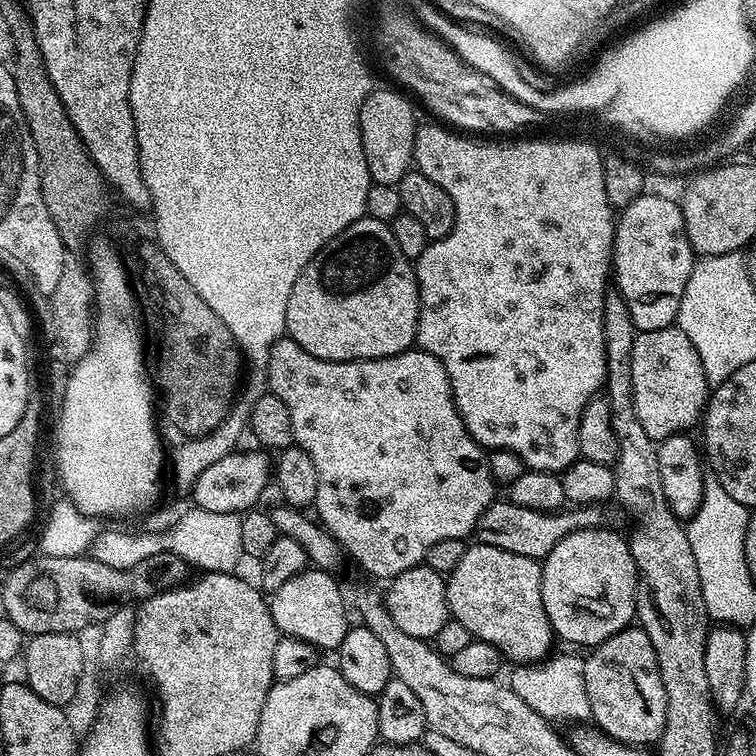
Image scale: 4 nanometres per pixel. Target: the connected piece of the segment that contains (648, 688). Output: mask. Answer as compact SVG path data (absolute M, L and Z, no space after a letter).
M639 626L623 628L587 653L583 680L591 719L604 734L627 745L655 743L664 730L667 694L654 646Z

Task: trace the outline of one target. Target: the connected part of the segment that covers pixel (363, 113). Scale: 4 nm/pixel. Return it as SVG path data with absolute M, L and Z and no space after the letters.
M377 87L366 98L360 111L362 150L366 154L368 173L377 184L399 185L413 163L412 151L418 119L416 120L416 112L412 109L412 100L403 91L396 91L398 92Z

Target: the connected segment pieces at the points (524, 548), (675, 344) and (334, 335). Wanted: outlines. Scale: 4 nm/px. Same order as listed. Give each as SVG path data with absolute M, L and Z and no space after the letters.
M497 499L479 516L474 525L475 539L498 550L506 550L510 554L522 554L535 561L548 556L550 550L554 550L554 546L572 532L599 528L605 523L604 516L600 513L601 509L596 506L572 506L567 510L551 514L532 511L507 499L504 500Z
M679 326L637 332L632 351L632 389L636 420L653 442L687 433L695 424L697 427L704 415L710 385L694 342Z
M364 215L358 222L346 226L342 234L338 234L326 247L318 252L309 264L298 274L298 282L294 282L294 290L290 290L290 302L286 302L286 332L302 350L314 354L323 360L377 360L387 356L397 356L399 352L409 351L416 338L416 320L420 316L420 291L416 285L416 270L413 261L398 250L398 242L394 242L391 227L383 220Z

